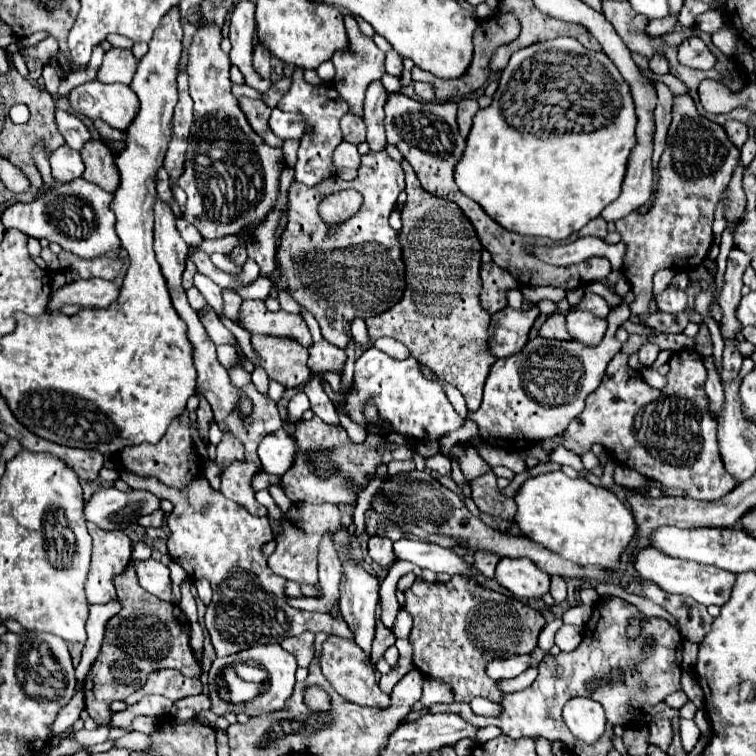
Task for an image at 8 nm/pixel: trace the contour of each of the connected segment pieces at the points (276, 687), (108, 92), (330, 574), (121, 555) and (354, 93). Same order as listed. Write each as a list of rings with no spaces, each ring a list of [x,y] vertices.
[[[263,644],[263,646],[253,646],[249,650],[243,650],[243,660],[253,660],[267,670],[269,688],[255,700],[233,704],[233,708],[249,716],[281,710],[287,698],[293,694],[295,670],[297,670],[295,656],[285,652],[279,644]]]
[[[97,80],[81,84],[67,94],[71,108],[89,120],[103,120],[111,128],[127,130],[139,100],[127,84],[101,84]]]
[[[331,538],[323,540],[321,554],[319,554],[319,590],[321,596],[317,598],[293,598],[291,606],[309,612],[331,612],[339,602],[339,588],[343,582],[343,566],[339,552],[333,546]]]
[[[87,524],[93,536],[91,570],[85,582],[85,596],[89,604],[107,604],[115,598],[115,576],[119,576],[131,560],[133,542],[123,532],[105,532]]]
[[[345,16],[345,28],[347,28],[347,38],[349,38],[349,50],[347,52],[335,52],[331,62],[335,64],[335,78],[333,78],[333,88],[341,94],[343,100],[349,102],[349,112],[353,114],[363,114],[363,98],[365,98],[365,90],[373,80],[381,80],[381,76],[385,74],[385,52],[381,52],[373,38],[365,36],[359,30],[359,24],[353,16]]]

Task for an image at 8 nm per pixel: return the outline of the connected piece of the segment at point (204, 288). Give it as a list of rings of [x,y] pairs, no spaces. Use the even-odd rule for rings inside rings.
[[[195,274],[195,286],[199,288],[199,292],[205,296],[207,304],[215,310],[215,312],[223,312],[223,298],[221,298],[221,288],[207,276],[203,274]]]

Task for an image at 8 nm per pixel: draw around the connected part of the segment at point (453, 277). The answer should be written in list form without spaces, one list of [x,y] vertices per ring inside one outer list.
[[[405,158],[401,166],[405,170],[407,202],[401,210],[403,228],[399,230],[399,244],[407,286],[403,298],[393,308],[367,320],[367,330],[371,340],[391,336],[403,342],[419,362],[455,386],[463,394],[467,408],[475,412],[481,406],[483,384],[495,362],[495,356],[487,354],[489,312],[481,308],[479,300],[483,286],[479,276],[483,246],[471,220],[455,202],[423,190]]]

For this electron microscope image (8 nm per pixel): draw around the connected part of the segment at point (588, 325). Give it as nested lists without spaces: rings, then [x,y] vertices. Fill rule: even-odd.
[[[581,310],[567,314],[569,336],[585,346],[597,346],[603,340],[605,330],[607,330],[607,320],[603,318],[595,318],[593,314]]]

